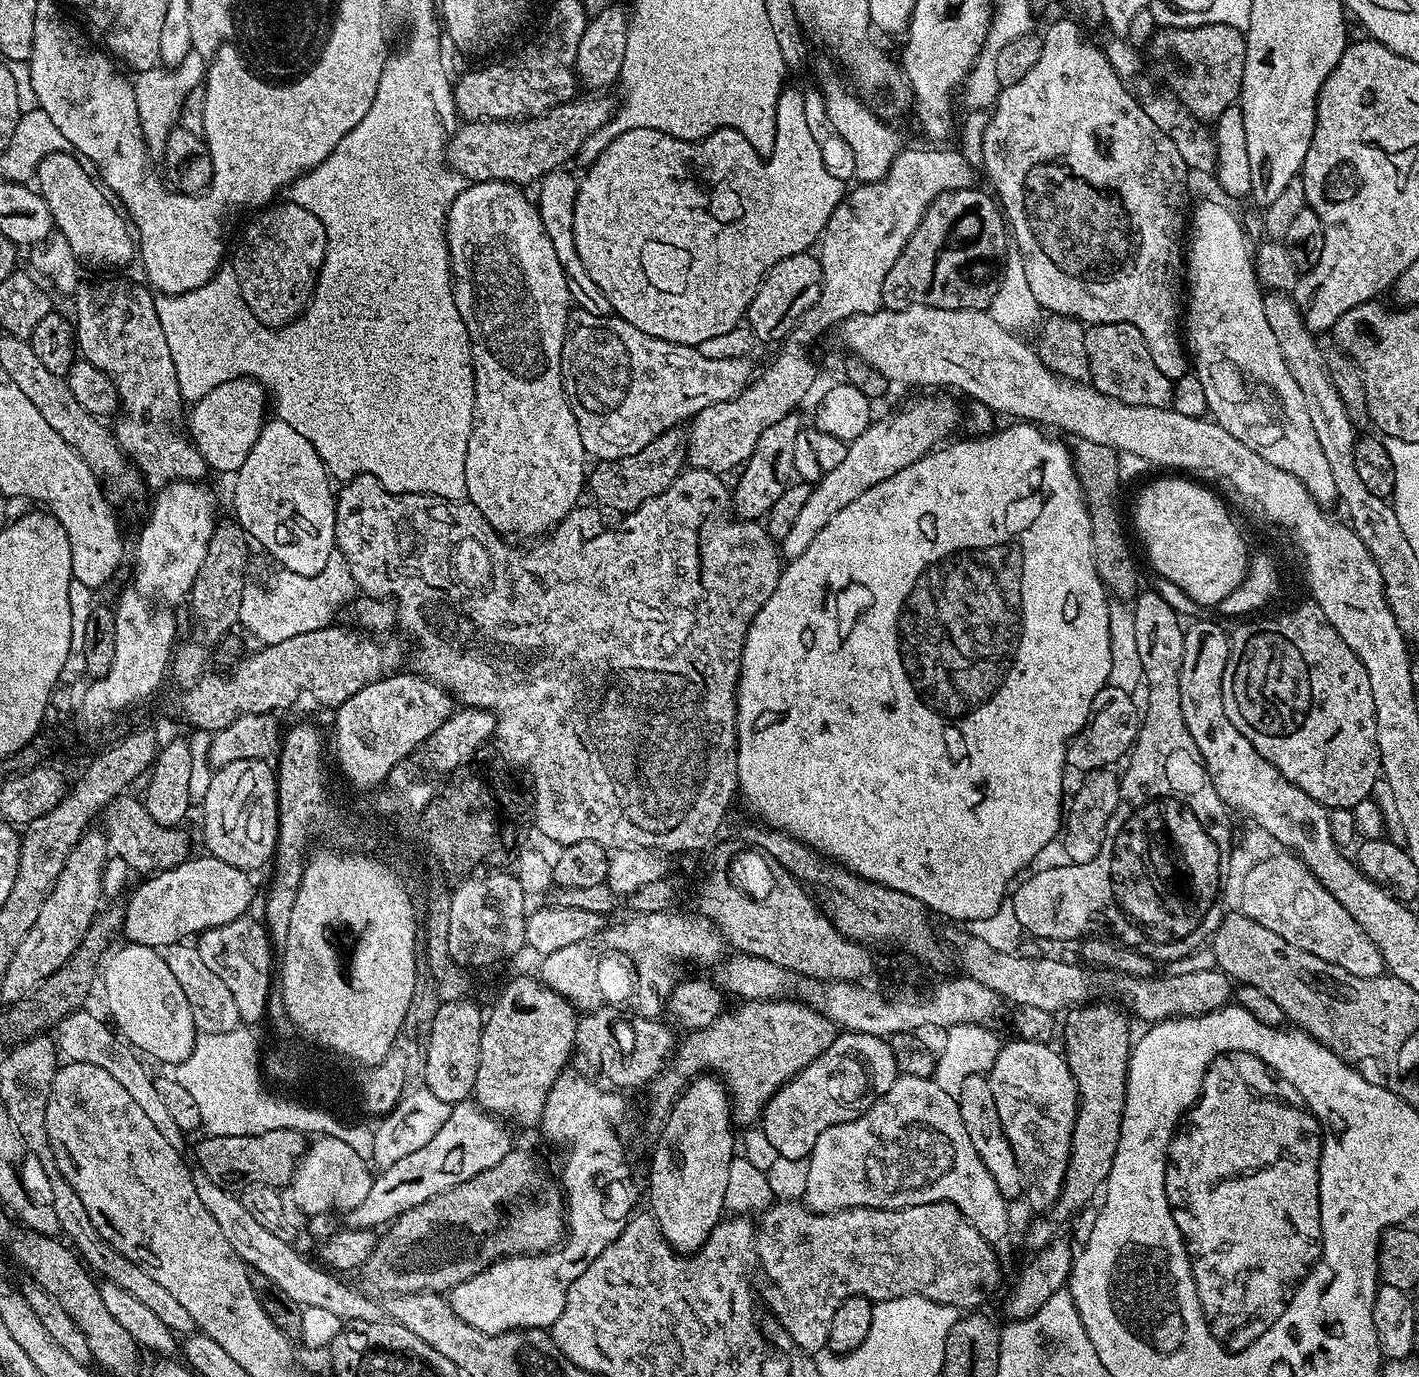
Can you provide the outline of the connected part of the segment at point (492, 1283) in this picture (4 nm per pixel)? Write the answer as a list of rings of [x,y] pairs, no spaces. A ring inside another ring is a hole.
[[[564,1240],[559,1248],[550,1251],[540,1250],[533,1255],[508,1256],[505,1260],[490,1265],[485,1272],[476,1272],[469,1280],[461,1279],[451,1285],[450,1303],[454,1314],[480,1332],[508,1334],[516,1330],[516,1320],[528,1320],[528,1330],[550,1326],[562,1310],[567,1288],[594,1260],[597,1249],[575,1248]],[[528,1304],[536,1304],[536,1312],[524,1312]],[[540,1304],[548,1304],[548,1308],[540,1312]]]

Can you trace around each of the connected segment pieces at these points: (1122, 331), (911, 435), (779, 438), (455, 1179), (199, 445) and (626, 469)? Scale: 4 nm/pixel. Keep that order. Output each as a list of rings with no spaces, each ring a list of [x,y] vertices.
[[[1093,324],[1091,327],[1092,336],[1084,333],[1084,355],[1086,357],[1086,372],[1090,378],[1092,375],[1092,379],[1090,379],[1091,386],[1098,392],[1101,392],[1103,388],[1108,388],[1108,397],[1111,397],[1113,400],[1115,400],[1117,396],[1124,396],[1121,401],[1122,403],[1124,403],[1125,400],[1136,400],[1136,396],[1152,396],[1152,392],[1156,392],[1156,374],[1158,373],[1158,370],[1154,366],[1152,360],[1149,358],[1147,352],[1145,352],[1140,337],[1129,331],[1129,329],[1123,324]]]
[[[924,400],[910,405],[909,408],[901,407],[887,418],[871,423],[863,436],[847,445],[847,452],[842,460],[831,469],[829,467],[813,487],[810,498],[806,500],[806,505],[802,506],[802,511],[794,522],[793,529],[780,542],[783,557],[788,560],[800,557],[814,540],[814,535],[828,525],[839,510],[845,509],[870,486],[885,481],[898,470],[905,469],[937,446],[943,445],[955,428],[956,408],[948,400]]]
[[[799,415],[787,416],[782,422],[776,422],[753,450],[750,459],[743,465],[736,488],[732,490],[733,513],[741,521],[756,522],[767,517],[771,506],[785,492],[795,475],[794,450],[796,440],[802,436]]]
[[[471,1103],[454,1105],[449,1110],[448,1117],[435,1125],[435,1131],[431,1136],[436,1139],[436,1144],[440,1144],[440,1160],[446,1162],[442,1173],[445,1189],[454,1187],[461,1180],[470,1179],[480,1171],[495,1168],[508,1152],[513,1151],[514,1144],[502,1125],[504,1124],[496,1116]]]
[[[248,377],[230,379],[204,396],[200,412],[190,412],[190,438],[201,459],[208,464],[224,461],[220,448],[227,448],[227,444],[248,444],[255,449],[266,422],[266,400],[268,404],[263,384]]]
[[[683,427],[668,428],[650,446],[638,450],[638,454],[623,456],[617,460],[601,460],[586,476],[586,492],[592,495],[601,509],[627,514],[641,508],[650,498],[658,498],[683,473],[688,459],[689,433]]]

